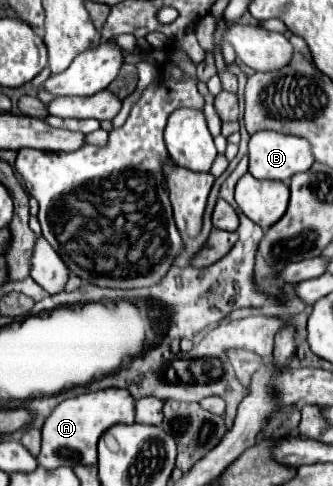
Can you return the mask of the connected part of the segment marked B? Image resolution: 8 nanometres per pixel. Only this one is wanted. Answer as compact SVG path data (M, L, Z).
M272 131L254 133L250 137L250 175L256 179L290 181L292 175L306 171L314 157L310 145L302 137L280 135Z

